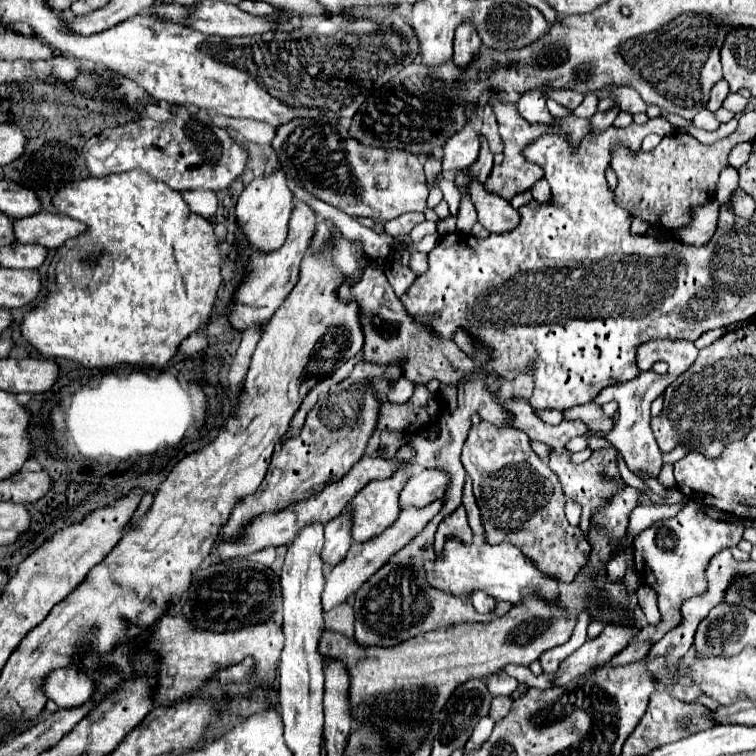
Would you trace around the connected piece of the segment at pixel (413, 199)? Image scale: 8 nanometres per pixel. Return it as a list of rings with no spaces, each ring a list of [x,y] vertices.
[[[293,119],[277,127],[273,149],[279,157],[279,163],[287,175],[299,181],[299,185],[307,187],[321,201],[345,211],[351,217],[371,217],[371,219],[395,219],[407,211],[425,211],[427,209],[427,181],[423,173],[423,165],[415,155],[405,149],[383,149],[383,147],[367,147],[355,137],[349,135],[349,129],[343,127],[337,119]]]

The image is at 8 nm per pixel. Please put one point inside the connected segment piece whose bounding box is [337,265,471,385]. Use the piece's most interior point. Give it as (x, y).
(392, 337)

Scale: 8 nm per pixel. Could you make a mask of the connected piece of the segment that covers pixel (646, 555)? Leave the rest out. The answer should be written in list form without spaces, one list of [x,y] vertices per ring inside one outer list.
[[[687,501],[687,505],[669,519],[655,521],[647,531],[641,531],[635,537],[635,569],[641,573],[643,581],[651,585],[659,595],[659,611],[661,621],[655,625],[643,627],[633,641],[653,641],[657,643],[667,631],[671,631],[681,617],[681,603],[693,595],[701,595],[707,589],[705,567],[709,559],[721,551],[723,547],[737,546],[746,528],[745,522],[736,518],[737,522],[715,521],[709,519],[695,501]]]

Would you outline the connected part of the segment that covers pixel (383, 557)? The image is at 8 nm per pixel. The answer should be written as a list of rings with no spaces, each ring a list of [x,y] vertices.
[[[443,499],[431,501],[431,503],[425,505],[425,507],[405,507],[405,509],[401,511],[401,515],[397,517],[397,521],[395,521],[391,527],[387,527],[383,533],[375,535],[375,537],[369,539],[369,541],[351,545],[345,561],[341,561],[339,565],[335,565],[335,567],[329,571],[329,575],[325,577],[327,583],[325,583],[325,591],[323,591],[323,611],[329,611],[329,609],[333,609],[335,605],[345,603],[373,573],[377,573],[379,567],[383,567],[399,549],[403,549],[403,547],[411,541],[411,537],[417,537],[417,535],[425,529],[425,525],[441,511],[441,507],[443,507]]]

